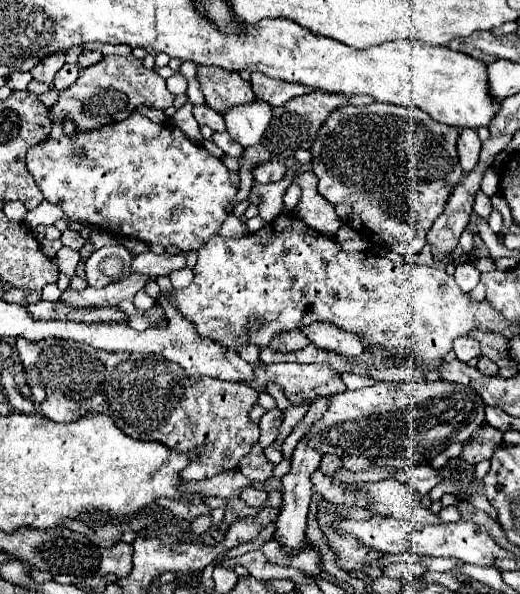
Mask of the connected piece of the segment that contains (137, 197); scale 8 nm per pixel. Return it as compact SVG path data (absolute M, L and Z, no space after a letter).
M133 113L129 115L125 121L119 121L119 123L111 123L111 125L103 125L103 127L97 127L97 129L91 129L91 131L81 131L81 129L75 129L75 133L71 135L65 135L61 139L45 139L33 147L27 149L27 171L31 173L31 177L35 179L39 191L43 193L43 199L49 201L49 203L55 203L59 205L65 215L71 219L71 221L77 221L77 223L87 223L87 225L95 225L95 227L101 227L105 231L109 231L111 235L115 237L133 237L133 239L139 239L139 241L145 241L147 245L163 245L163 247L177 247L181 251L187 251L187 249L201 249L207 239L211 239L213 235L219 233L223 221L227 219L227 209L231 203L235 203L235 195L239 191L239 173L235 171L229 171L217 157L209 155L201 145L189 141L183 131L179 131L177 127L173 127L171 123L153 123L149 117L141 115L141 113Z

